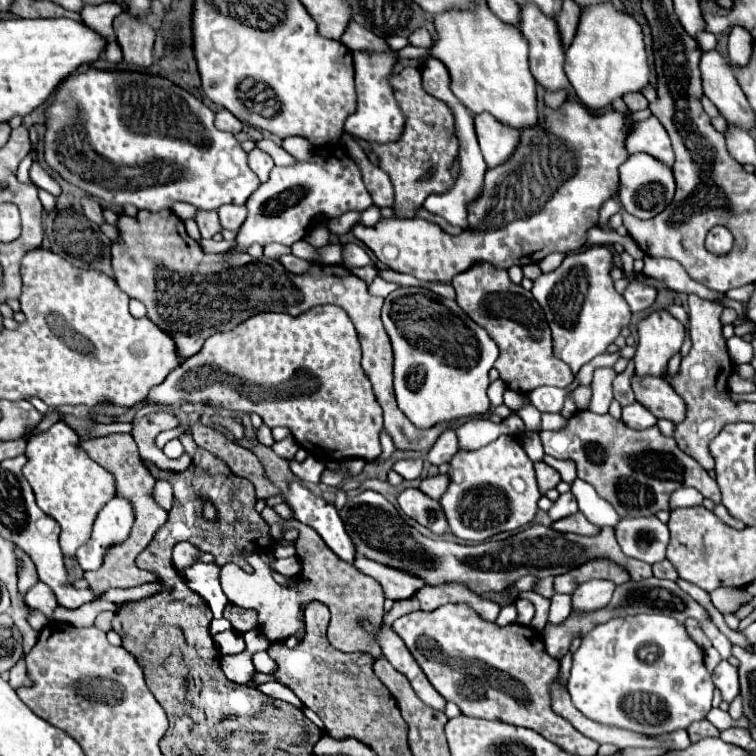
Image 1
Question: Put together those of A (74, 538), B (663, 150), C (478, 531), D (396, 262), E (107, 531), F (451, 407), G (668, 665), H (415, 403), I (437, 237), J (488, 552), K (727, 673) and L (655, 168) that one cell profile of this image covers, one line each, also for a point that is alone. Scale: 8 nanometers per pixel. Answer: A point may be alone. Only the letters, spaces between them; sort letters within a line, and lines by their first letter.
A
B
C
D I
E
F H
G
J
K
L

